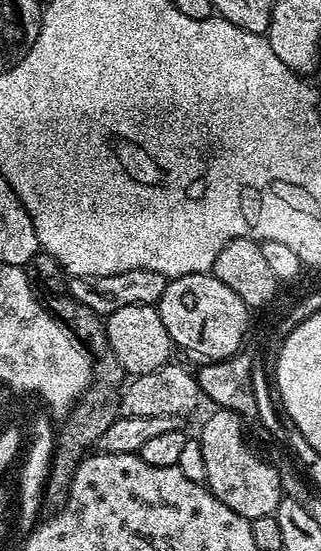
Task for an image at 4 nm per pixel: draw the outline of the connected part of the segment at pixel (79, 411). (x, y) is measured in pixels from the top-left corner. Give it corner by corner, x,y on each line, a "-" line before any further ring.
50,290
41,295
42,304
55,320
62,322
74,333
74,338
84,344
92,359
92,381
90,389
74,403
73,410
65,415
66,422
57,431
57,446
51,456
50,474
47,477
46,488
43,492
43,507
53,512
64,508
68,500
68,488
72,488
72,476
76,476
76,468
80,468
83,458
98,445
100,436
104,436
108,424
119,417
120,391
124,386
124,371
120,360
112,352
112,344
108,344
108,332
103,315
92,312
88,304
80,304
68,292
62,294
58,290

